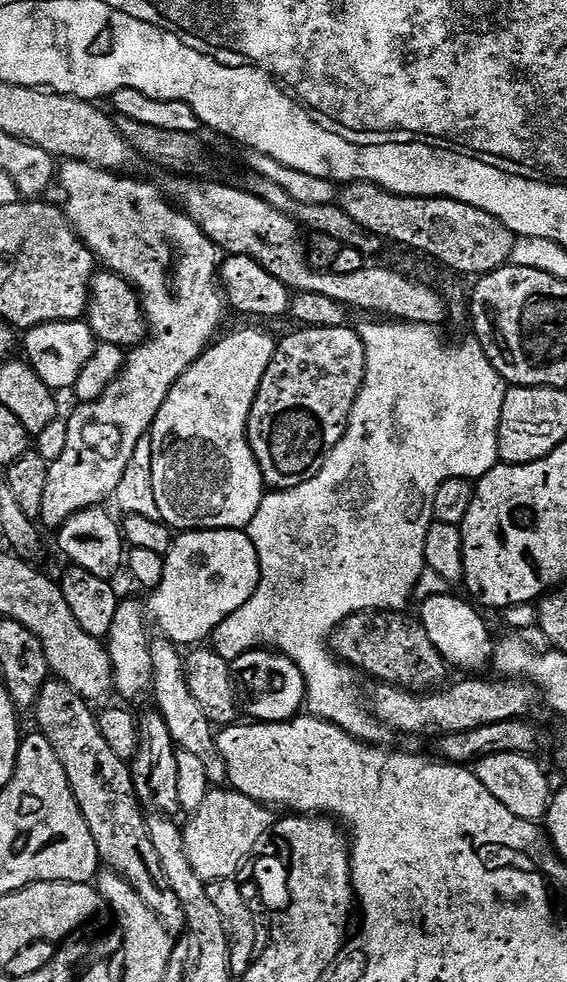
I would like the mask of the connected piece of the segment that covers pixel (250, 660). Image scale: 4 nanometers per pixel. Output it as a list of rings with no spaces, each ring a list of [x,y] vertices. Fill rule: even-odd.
[[[253,650],[231,661],[230,667],[237,701],[253,721],[279,724],[281,720],[291,720],[305,707],[304,675],[289,656],[275,650]]]

